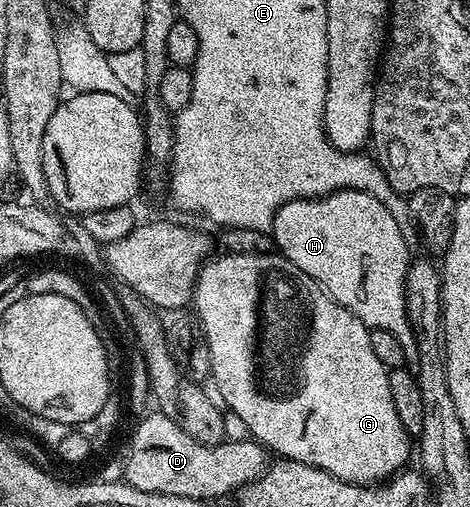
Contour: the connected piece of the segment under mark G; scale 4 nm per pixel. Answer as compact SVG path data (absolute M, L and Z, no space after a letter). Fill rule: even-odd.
M222 252L219 258L211 257L198 271L198 280L194 284L192 310L200 323L200 334L210 345L209 377L220 388L221 395L227 401L228 409L240 416L247 425L249 433L266 447L267 451L282 458L291 458L294 462L303 462L320 468L345 482L354 482L357 486L381 484L399 473L412 458L412 438L406 433L400 416L396 416L396 404L392 404L392 392L388 392L388 367L380 364L370 350L370 330L351 310L345 310L339 302L333 302L330 295L316 284L300 268L283 258L281 254L234 254Z

